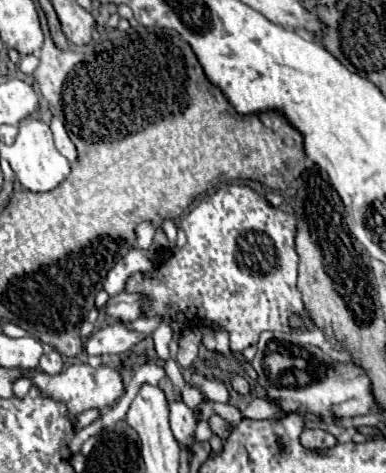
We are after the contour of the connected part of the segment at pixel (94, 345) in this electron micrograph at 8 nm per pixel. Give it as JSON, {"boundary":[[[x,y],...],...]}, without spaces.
{"boundary":[[[115,322],[113,326],[107,326],[103,330],[93,332],[83,348],[89,356],[105,356],[105,354],[127,354],[139,340],[143,340],[145,334],[129,330],[123,322]]]}

